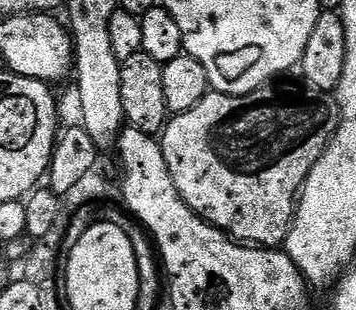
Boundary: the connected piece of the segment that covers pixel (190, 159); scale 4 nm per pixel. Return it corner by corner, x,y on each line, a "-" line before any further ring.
281,82
261,86
259,90
253,90
251,94
208,92
204,96
204,100
200,100
200,104
196,104
196,108
188,108
188,112
173,115
160,134
162,163
166,165
172,180
176,184
178,195
186,201
188,208
194,211
199,218
221,230
222,233
230,235
234,241
259,248
278,248
285,243
286,233
290,228
290,219
294,216
296,199
302,189
302,184
311,167
314,166
316,159
325,152
326,145
334,137
336,129
336,110
329,97
323,96
318,91
311,90
302,84
293,86
290,82

